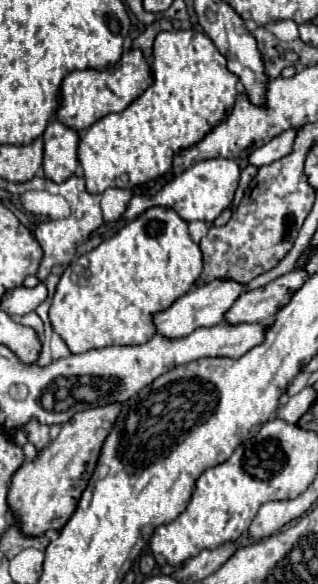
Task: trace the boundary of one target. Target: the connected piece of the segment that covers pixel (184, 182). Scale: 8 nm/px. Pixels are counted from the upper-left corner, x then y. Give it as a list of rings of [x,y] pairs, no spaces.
[[[215,157],[215,159],[199,161],[193,167],[189,167],[187,171],[183,171],[181,175],[177,175],[173,181],[169,181],[157,195],[153,195],[153,197],[147,197],[147,195],[141,195],[141,193],[133,195],[133,199],[127,205],[127,211],[117,221],[111,221],[111,223],[105,221],[97,231],[93,231],[93,235],[111,235],[113,229],[121,227],[125,221],[131,221],[131,219],[139,217],[145,209],[155,207],[155,205],[175,209],[177,215],[185,221],[213,223],[219,217],[219,213],[231,205],[237,185],[239,185],[239,167],[233,159]]]

